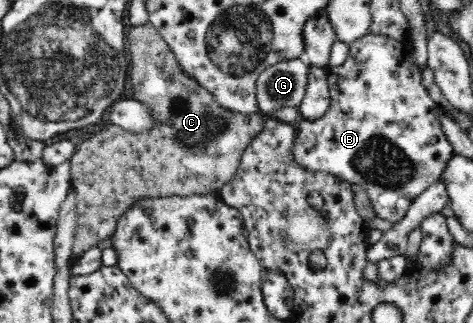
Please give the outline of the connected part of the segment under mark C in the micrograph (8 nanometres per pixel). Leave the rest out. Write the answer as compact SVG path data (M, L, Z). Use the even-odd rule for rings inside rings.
M149 22L132 28L127 33L127 43L131 47L131 97L148 107L152 124L142 132L130 132L120 128L102 129L79 145L75 156L70 160L78 221L72 257L80 257L92 245L107 237L111 238L119 220L140 200L169 195L219 193L223 185L236 176L245 149L265 129L267 118L261 114L235 112L219 104L213 92L185 72L171 47L168 47L167 42Z

